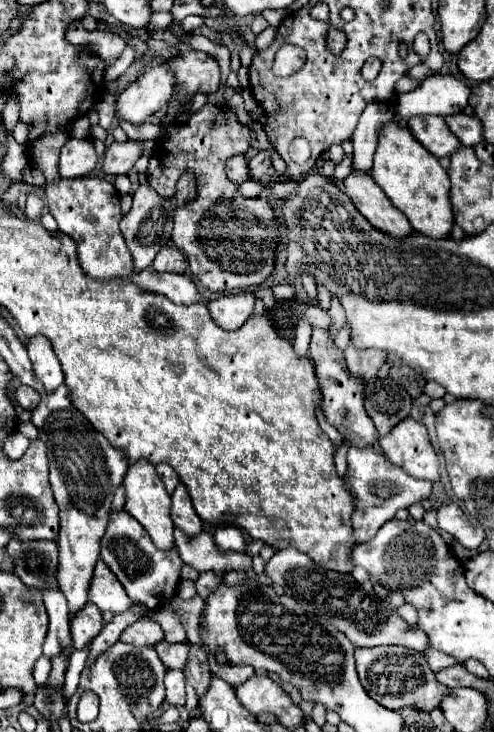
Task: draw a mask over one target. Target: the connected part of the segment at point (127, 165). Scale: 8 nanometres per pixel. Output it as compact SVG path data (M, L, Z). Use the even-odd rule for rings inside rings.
M127 140L123 144L113 142L105 152L103 170L107 174L115 174L115 176L127 174L141 156L143 156L143 142L139 142L139 140Z

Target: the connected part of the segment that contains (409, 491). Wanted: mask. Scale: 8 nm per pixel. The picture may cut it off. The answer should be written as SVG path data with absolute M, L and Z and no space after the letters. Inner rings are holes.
M349 448L347 452L347 476L345 484L351 490L353 498L359 502L355 504L355 512L351 516L353 522L353 538L357 544L363 544L375 536L375 532L389 520L395 518L395 512L399 508L407 508L423 498L431 496L431 482L415 480L407 476L401 468L391 464L389 460L381 458L373 448L359 450L359 448Z

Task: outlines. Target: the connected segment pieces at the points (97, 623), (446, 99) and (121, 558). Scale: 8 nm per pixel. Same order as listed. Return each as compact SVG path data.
M89 602L89 606L83 606L83 610L71 616L71 638L75 642L75 648L83 648L89 640L93 640L99 634L101 628L101 610Z
M431 74L411 92L397 96L395 116L409 120L417 114L455 114L467 106L469 92L471 90L451 74Z
M127 510L109 512L109 524L101 538L101 560L111 568L111 572L125 586L131 600L145 604L147 608L163 606L177 592L179 570L183 566L183 560L175 550L169 552L157 550L149 534L143 530L143 526L135 518L131 518L131 514L125 512Z

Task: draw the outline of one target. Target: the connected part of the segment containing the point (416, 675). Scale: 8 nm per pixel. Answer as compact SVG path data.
M375 646L375 648L355 648L357 674L365 692L389 710L401 710L405 706L417 706L425 712L431 712L439 706L443 696L451 690L435 680L433 670L429 668L423 654L417 650L407 650L403 646Z

